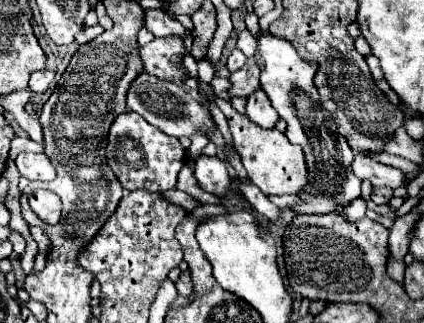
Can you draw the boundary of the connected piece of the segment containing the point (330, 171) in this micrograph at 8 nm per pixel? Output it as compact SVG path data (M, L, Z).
M260 31L258 47L254 53L254 61L260 67L260 87L268 95L272 107L278 115L288 123L286 137L292 143L300 143L306 153L308 163L308 185L298 195L304 203L290 207L294 213L332 213L338 207L348 205L356 197L360 197L360 181L354 177L350 169L350 161L354 159L354 151L346 143L346 139L338 133L330 113L320 105L318 91L314 87L316 65L302 61L296 49L282 37Z

